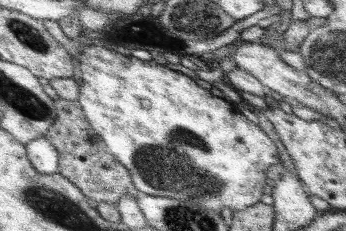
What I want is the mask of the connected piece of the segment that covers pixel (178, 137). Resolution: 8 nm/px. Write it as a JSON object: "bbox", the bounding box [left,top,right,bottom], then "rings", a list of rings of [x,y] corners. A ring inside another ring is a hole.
{"bbox":[42,21,280,213],"rings":[[[42,21],[42,25],[62,47],[66,47],[66,51],[76,51],[76,59],[80,63],[78,107],[82,117],[92,133],[102,141],[104,151],[122,167],[126,167],[138,193],[196,201],[200,207],[216,213],[220,213],[222,207],[228,207],[230,211],[242,211],[260,203],[262,187],[266,185],[266,169],[270,165],[280,165],[278,149],[260,131],[260,127],[246,121],[246,117],[230,103],[214,97],[210,91],[198,87],[194,79],[182,73],[156,65],[154,61],[146,63],[132,57],[128,59],[98,45],[74,49],[70,39],[60,31],[58,21]]]}

